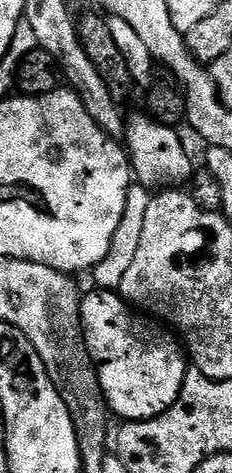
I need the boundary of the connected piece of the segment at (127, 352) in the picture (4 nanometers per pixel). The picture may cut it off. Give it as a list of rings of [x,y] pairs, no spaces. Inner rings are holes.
[[[111,290],[98,294],[100,296],[82,297],[79,322],[83,343],[87,345],[91,363],[98,371],[108,409],[114,415],[116,412],[123,422],[153,419],[177,402],[189,369],[188,357],[180,341],[162,327],[151,323],[139,324],[135,328],[132,309],[122,296]]]

